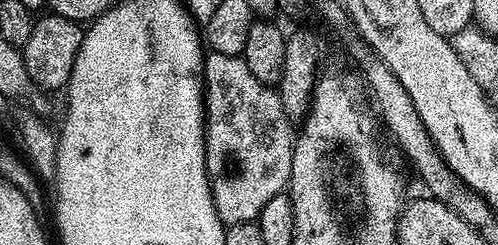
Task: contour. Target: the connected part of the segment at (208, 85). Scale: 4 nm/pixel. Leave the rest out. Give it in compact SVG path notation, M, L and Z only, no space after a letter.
M208 51L203 61L203 91L205 93L205 131L203 137L207 147L207 176L211 180L213 206L217 206L217 214L225 226L229 224L250 224L258 221L261 210L265 210L265 205L271 199L284 195L285 189L291 183L291 167L293 166L293 154L295 153L293 131L291 132L293 121L286 116L278 91L272 85L260 82L250 72L249 66L243 61L242 56L217 54L216 52Z

